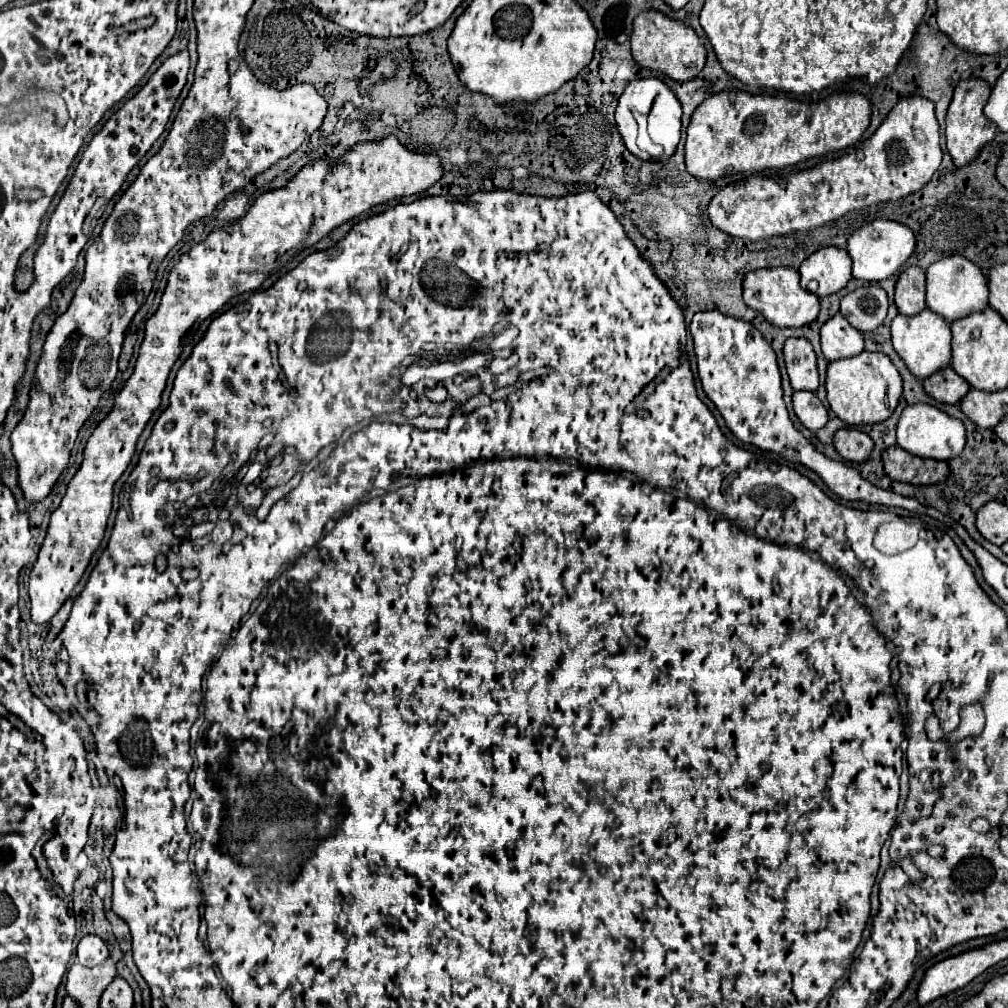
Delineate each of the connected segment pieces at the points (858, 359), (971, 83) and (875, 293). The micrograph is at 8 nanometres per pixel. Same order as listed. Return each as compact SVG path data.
M862 351L850 359L832 361L826 373L826 397L830 409L848 425L886 421L902 395L902 377L884 353Z
M970 77L966 81L960 81L954 89L954 97L952 97L952 103L948 107L948 113L946 113L946 147L954 159L954 163L958 167L970 163L972 159L976 159L978 151L994 137L996 133L996 127L994 123L990 123L990 119L986 119L984 115L984 105L990 97L990 85L978 77Z
M864 285L846 293L840 301L840 313L858 331L874 331L886 317L888 299L886 291L878 285Z

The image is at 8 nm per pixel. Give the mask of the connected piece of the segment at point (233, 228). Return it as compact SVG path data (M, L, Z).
M396 135L358 143L338 159L324 157L306 163L284 187L260 195L250 211L236 223L212 231L206 241L194 245L180 257L170 271L158 311L146 321L146 335L134 373L116 395L112 411L90 435L82 465L70 479L62 503L50 517L46 539L30 573L28 593L34 623L46 623L60 611L82 579L94 551L100 547L112 511L112 487L130 465L136 441L160 405L170 369L182 353L184 335L188 331L194 333L198 322L214 315L228 299L256 291L266 279L264 271L268 271L268 265L282 259L286 251L302 251L326 237L334 227L394 197L422 193L442 175L444 169L438 155L408 151Z

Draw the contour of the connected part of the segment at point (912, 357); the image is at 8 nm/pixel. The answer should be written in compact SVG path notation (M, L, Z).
M928 307L912 317L898 313L892 319L890 331L892 331L892 345L894 345L896 353L918 379L926 379L932 373L950 365L950 357L952 357L950 323L946 319L942 319L940 315L934 315L934 311L930 311Z

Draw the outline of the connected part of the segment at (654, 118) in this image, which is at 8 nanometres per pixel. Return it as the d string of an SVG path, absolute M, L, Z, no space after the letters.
M660 81L660 93L656 95L652 109L648 113L648 133L654 143L660 143L664 147L662 159L668 159L680 141L680 129L682 129L682 105L676 97L676 93Z

